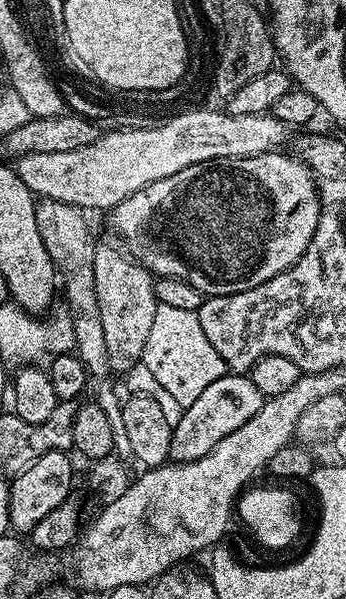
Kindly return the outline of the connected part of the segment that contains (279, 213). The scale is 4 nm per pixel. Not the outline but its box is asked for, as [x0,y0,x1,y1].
[110,151,319,297]

